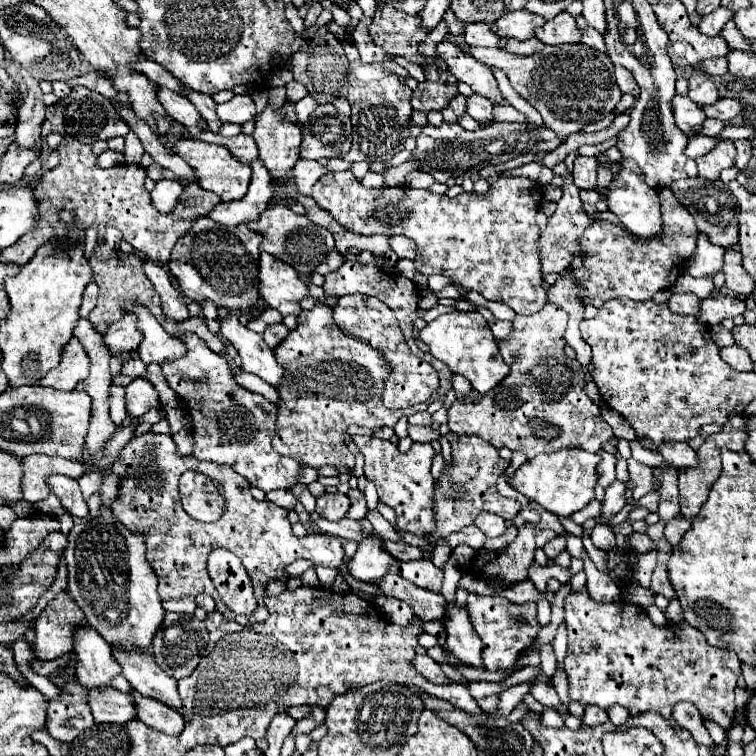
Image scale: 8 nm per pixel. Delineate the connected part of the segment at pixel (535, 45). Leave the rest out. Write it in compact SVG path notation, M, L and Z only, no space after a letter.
M531 37L531 39L527 39L527 41L509 39L507 45L505 45L505 49L511 51L511 53L515 53L515 55L533 55L533 53L537 53L541 47L543 47L543 43L541 43L537 37Z

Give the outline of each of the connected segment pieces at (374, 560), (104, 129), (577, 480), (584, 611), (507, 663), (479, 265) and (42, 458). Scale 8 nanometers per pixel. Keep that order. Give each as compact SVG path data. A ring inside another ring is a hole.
M371 537L371 539L359 543L359 549L357 549L355 557L349 561L347 569L353 579L375 583L387 573L387 569L389 569L389 565L393 565L393 561L395 559L387 551L383 551L381 539Z
M77 85L71 89L71 93L65 99L59 99L55 105L47 107L47 115L45 115L43 129L41 129L41 139L47 137L49 133L61 133L65 137L77 137L77 141L93 143L99 139L107 141L109 137L125 137L127 131L129 131L127 123L121 119L121 115L117 113L117 109L107 97L95 91L89 91L83 85Z
M565 447L551 455L537 455L535 459L523 463L515 471L511 487L515 487L527 499L533 499L539 505L543 505L547 511L569 517L571 513L583 509L591 499L595 499L593 487L599 479L597 473L599 461L601 461L599 453L587 453L577 447Z
M585 589L581 593L567 595L565 623L569 631L569 643L563 665L569 681L571 701L579 701L585 707L597 705L605 711L613 705L621 705L625 709L655 711L667 721L671 721L671 709L677 701L691 701L697 705L701 717L715 719L723 729L729 727L729 721L735 715L733 689L737 687L737 677L741 673L741 661L733 651L711 647L705 635L687 623L655 627L645 609L639 605L631 605L627 601L601 605L593 601Z
M469 593L467 597L467 611L469 619L479 633L483 641L483 663L487 671L503 671L503 673L513 673L515 671L515 661L519 653L533 643L537 637L541 625L537 621L537 605L535 603L523 603L523 605L513 605L507 599L499 596L483 596ZM523 615L527 619L525 625L517 623L517 617Z
M351 171L327 173L313 185L315 203L333 215L333 219L351 233L359 235L405 235L417 243L418 252L413 260L417 271L426 276L443 273L469 291L481 293L489 301L501 301L519 315L537 313L547 303L541 275L541 255L537 249L539 227L535 223L537 205L541 201L541 187L525 177L499 177L487 193L461 193L449 199L445 193L437 195L429 189L413 187L365 187Z
M27 455L23 459L23 499L29 503L45 499L51 493L51 487L47 483L49 475L59 473L79 479L83 471L85 465L81 461L69 461L49 455Z

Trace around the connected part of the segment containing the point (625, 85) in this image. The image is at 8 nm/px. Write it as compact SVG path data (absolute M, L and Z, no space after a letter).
M615 67L615 81L617 81L617 85L619 85L619 89L621 89L623 93L629 93L629 95L637 97L639 85L637 85L637 81L633 79L633 73L631 73L629 69L625 69L625 67Z

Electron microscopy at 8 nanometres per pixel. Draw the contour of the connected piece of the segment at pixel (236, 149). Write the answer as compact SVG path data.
M205 131L201 135L201 141L211 141L211 143L225 145L243 163L251 163L253 159L257 159L257 145L255 145L253 137L251 135L245 135L245 133L239 133L235 137L223 137L219 133Z

